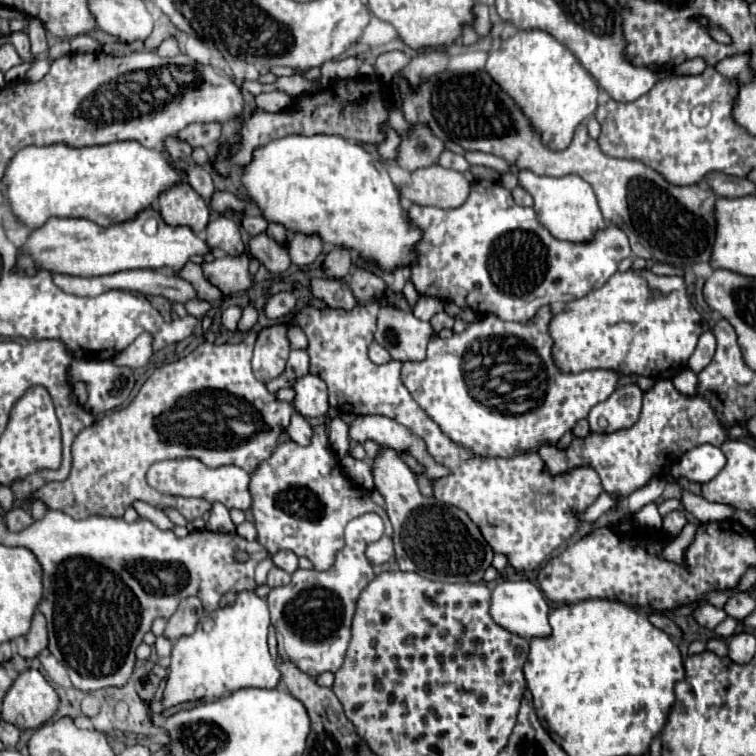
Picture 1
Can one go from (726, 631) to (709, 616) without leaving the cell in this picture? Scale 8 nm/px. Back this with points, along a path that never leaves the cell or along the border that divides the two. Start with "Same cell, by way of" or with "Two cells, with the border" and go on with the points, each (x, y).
Two cells, with the border (713, 630), (720, 623), (722, 623), (722, 621), (725, 621), (727, 619), (727, 616)

